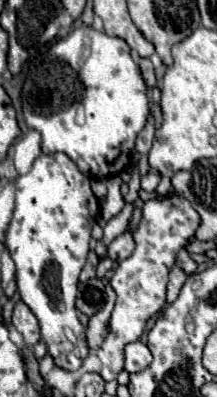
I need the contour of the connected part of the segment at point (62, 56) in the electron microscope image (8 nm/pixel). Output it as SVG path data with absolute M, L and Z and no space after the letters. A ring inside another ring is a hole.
M92 27L72 31L72 35L58 41L46 55L28 65L22 87L22 103L28 127L36 127L42 135L42 151L66 153L80 171L84 171L84 175L94 179L118 175L130 163L136 135L144 127L150 111L144 79L128 51L128 45L120 37L110 37L102 31L94 31Z

